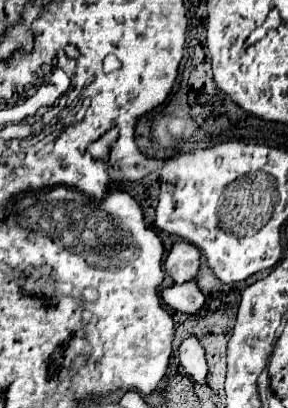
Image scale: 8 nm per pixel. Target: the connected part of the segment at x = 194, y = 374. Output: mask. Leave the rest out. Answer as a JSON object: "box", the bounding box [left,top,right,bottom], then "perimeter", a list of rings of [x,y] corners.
{"box":[178,335,208,383],"perimeter":[[[188,335],[180,349],[178,349],[178,355],[180,355],[180,361],[184,365],[184,371],[198,383],[204,381],[206,373],[208,373],[208,367],[206,367],[206,359],[204,359],[204,347],[200,343],[200,339],[196,335]]]}

